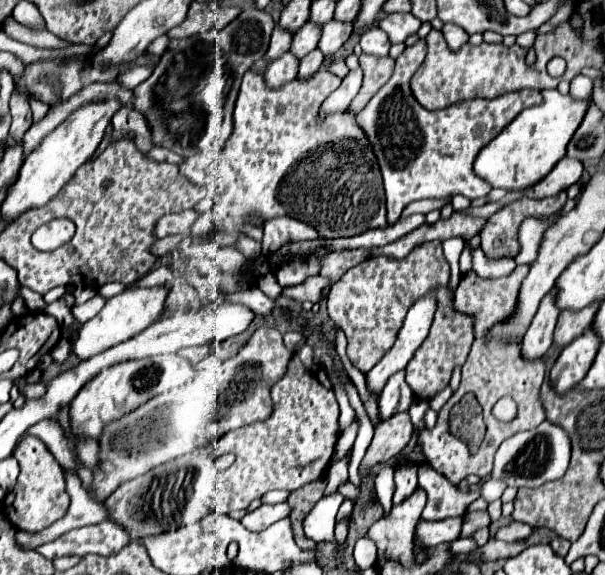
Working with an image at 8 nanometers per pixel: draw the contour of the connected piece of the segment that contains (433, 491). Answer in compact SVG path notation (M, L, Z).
M428 463L418 467L418 477L420 477L420 487L426 491L426 507L422 513L422 519L426 521L442 521L448 517L464 517L468 505L480 497L479 487L470 493L460 491L458 487L450 485L446 477L430 469Z

